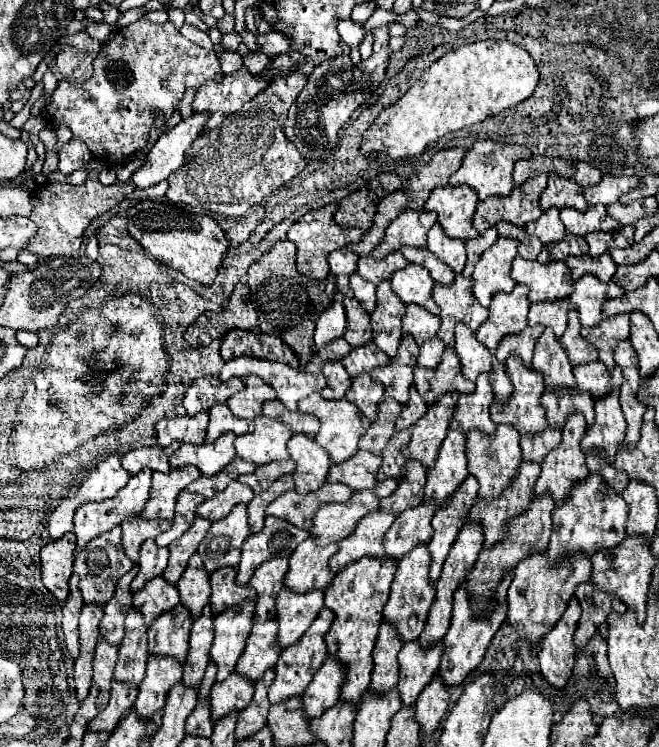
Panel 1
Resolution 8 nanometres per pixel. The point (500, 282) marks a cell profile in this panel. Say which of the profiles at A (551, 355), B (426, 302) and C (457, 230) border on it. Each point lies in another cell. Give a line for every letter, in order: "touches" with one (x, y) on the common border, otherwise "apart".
A: apart
B: apart
C: apart

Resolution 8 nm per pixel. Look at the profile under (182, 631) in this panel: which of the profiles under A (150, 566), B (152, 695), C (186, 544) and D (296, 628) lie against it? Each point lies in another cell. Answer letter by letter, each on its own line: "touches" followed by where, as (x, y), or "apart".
A: apart
B: touches (169, 657)
C: apart
D: apart

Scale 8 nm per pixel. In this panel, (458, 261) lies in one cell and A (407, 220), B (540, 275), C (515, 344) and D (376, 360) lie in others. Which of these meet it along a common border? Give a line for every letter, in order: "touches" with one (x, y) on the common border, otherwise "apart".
A: touches (427, 232)
B: apart
C: apart
D: apart

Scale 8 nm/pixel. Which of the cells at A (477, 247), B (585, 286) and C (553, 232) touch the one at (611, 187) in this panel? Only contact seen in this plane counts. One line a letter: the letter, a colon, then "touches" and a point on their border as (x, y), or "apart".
A: apart
B: apart
C: apart

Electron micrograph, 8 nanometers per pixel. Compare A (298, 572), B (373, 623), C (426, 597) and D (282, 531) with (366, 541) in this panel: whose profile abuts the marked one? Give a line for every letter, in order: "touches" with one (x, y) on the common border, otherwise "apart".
A: touches (330, 559)
B: touches (358, 560)
C: apart
D: apart

